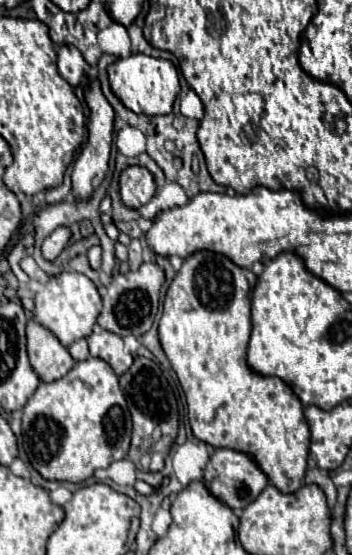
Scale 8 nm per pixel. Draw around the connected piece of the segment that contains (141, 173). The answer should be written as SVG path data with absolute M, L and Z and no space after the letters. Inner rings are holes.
M128 166L120 172L120 196L128 208L140 208L152 200L156 192L154 176L142 166Z

